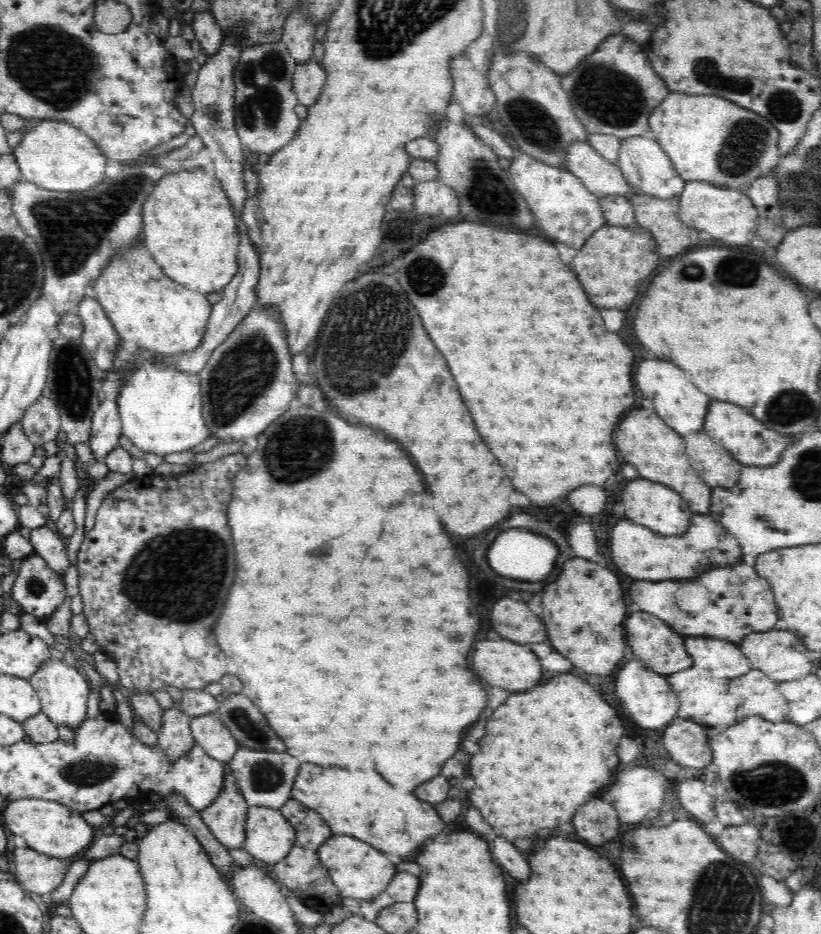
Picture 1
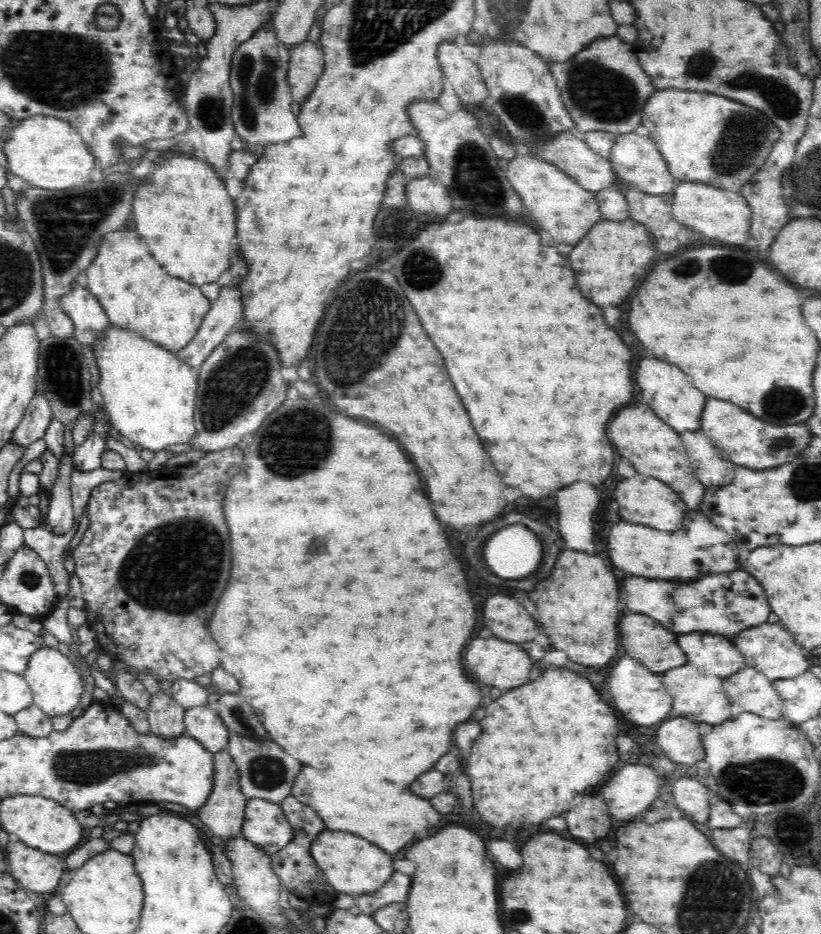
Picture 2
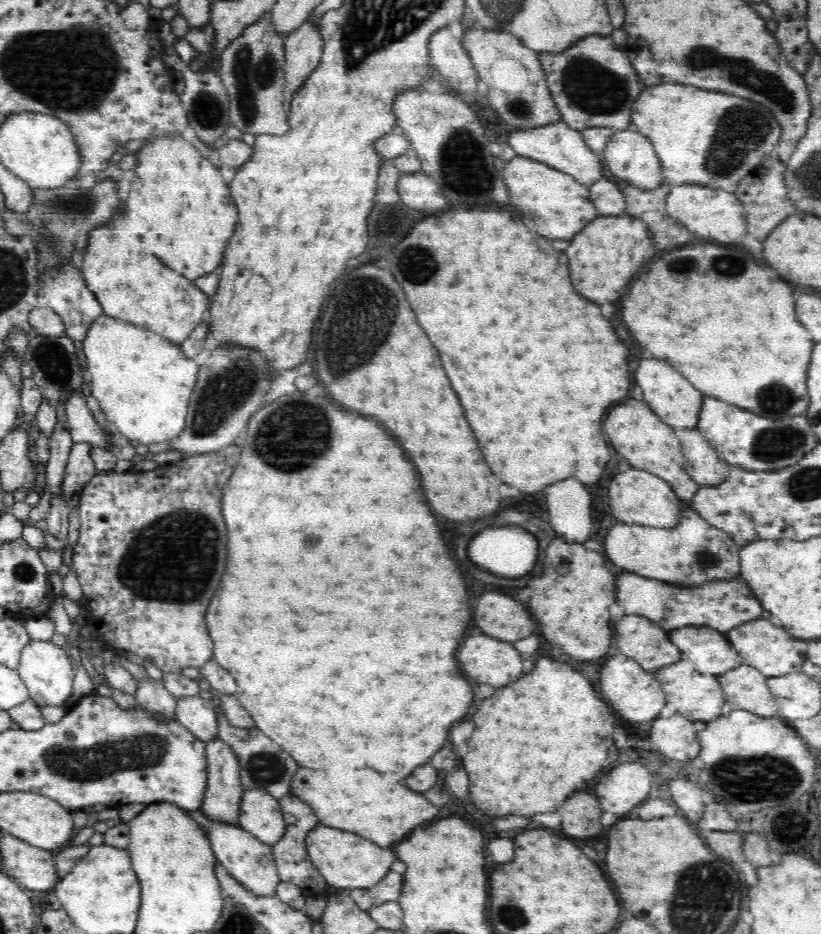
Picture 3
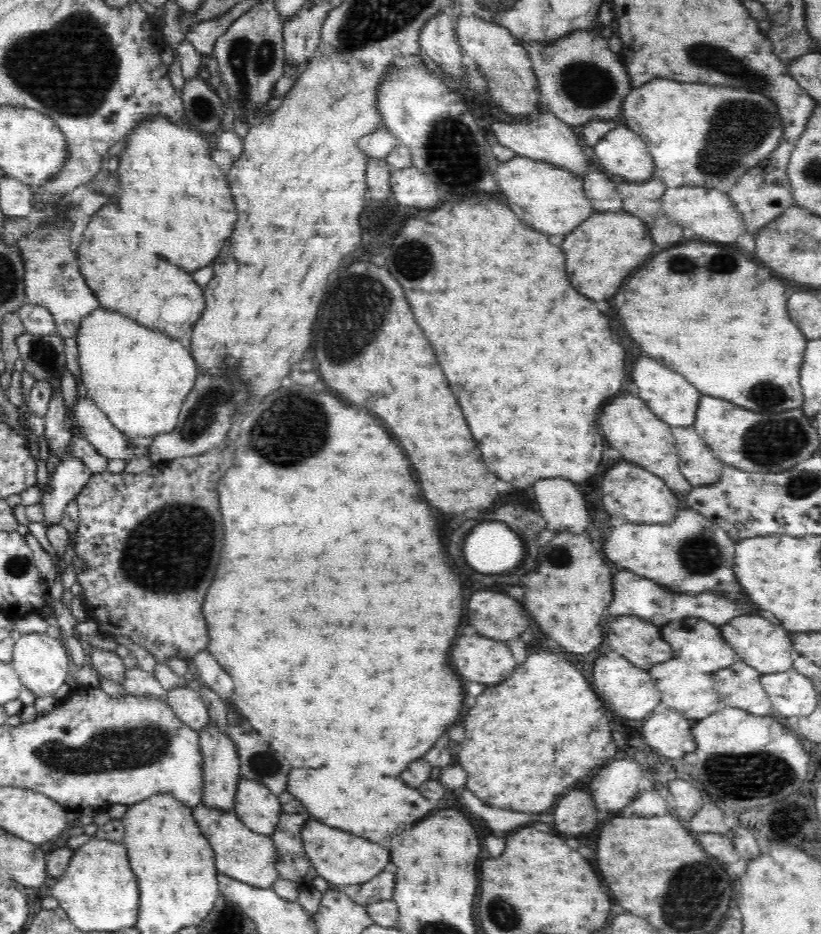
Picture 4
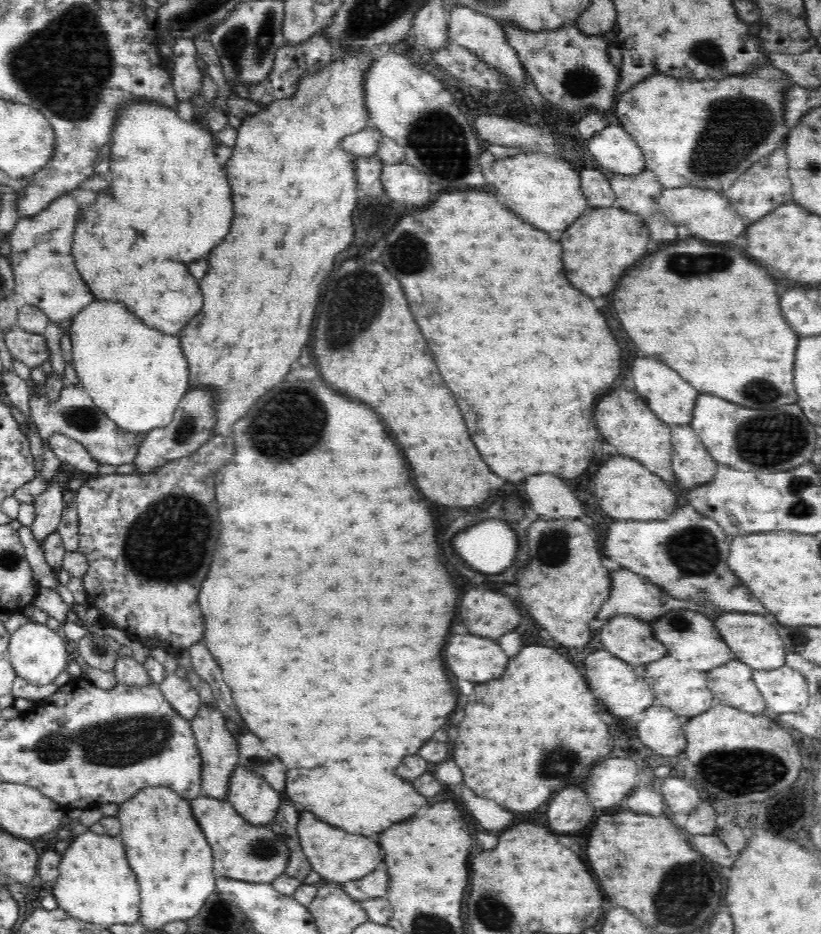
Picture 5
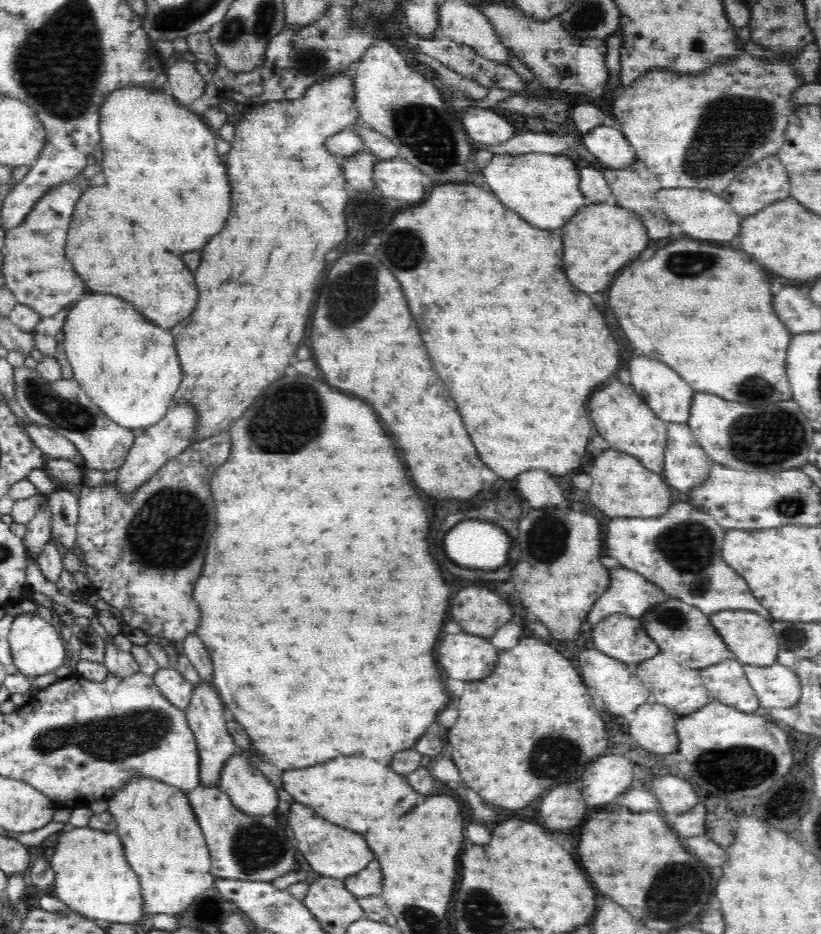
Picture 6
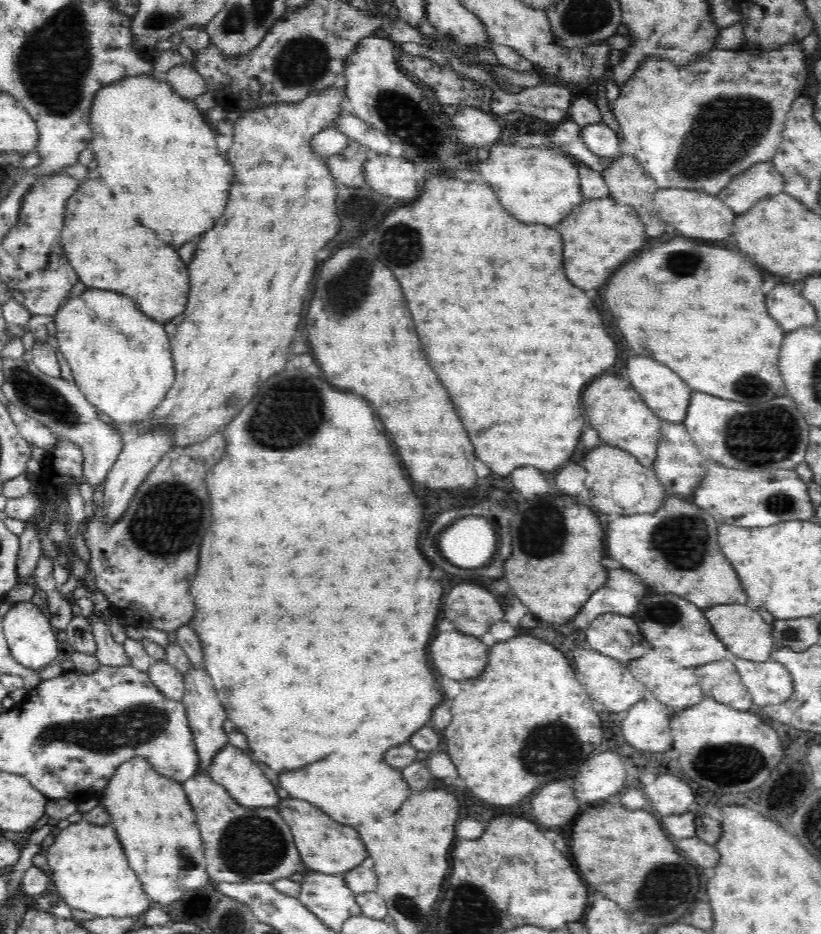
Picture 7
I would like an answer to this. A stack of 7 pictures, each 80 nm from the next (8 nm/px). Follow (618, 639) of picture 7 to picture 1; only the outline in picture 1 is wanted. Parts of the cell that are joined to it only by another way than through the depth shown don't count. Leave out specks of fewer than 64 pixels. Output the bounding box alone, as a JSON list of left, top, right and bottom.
[623,612,693,676]

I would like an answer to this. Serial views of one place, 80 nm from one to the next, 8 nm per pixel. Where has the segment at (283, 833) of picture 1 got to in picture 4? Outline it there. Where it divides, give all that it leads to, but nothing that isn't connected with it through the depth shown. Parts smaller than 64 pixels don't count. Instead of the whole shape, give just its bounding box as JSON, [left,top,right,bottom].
[234,776,281,836]

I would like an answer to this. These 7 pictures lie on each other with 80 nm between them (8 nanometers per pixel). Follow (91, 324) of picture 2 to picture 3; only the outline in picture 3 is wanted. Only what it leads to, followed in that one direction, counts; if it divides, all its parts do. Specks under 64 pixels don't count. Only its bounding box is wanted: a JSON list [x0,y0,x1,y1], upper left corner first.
[35,259,104,340]

